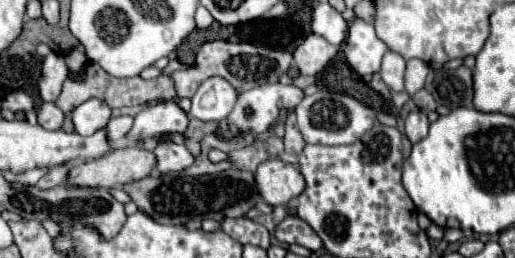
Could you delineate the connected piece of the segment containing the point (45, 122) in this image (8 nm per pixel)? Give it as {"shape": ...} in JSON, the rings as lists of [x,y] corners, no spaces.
{"shape":[[[43,102],[37,110],[37,122],[47,130],[59,130],[63,124],[63,118],[65,114],[53,102]]]}

